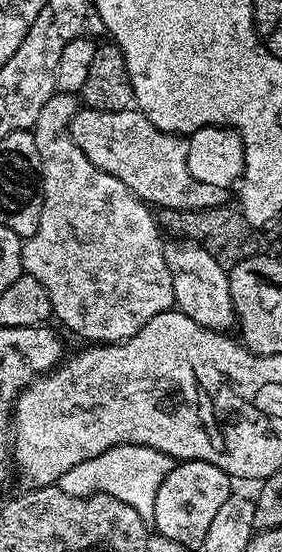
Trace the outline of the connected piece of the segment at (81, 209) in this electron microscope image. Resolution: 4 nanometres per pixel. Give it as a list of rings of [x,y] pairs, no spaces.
[[[55,92],[50,99],[46,99],[46,107],[42,107],[35,125],[30,130],[34,135],[34,147],[38,147],[40,194],[44,198],[42,199],[42,215],[38,219],[38,231],[34,231],[34,235],[26,238],[22,245],[22,269],[34,279],[38,279],[38,283],[42,283],[42,287],[46,287],[46,295],[50,295],[52,304],[52,317],[60,320],[70,332],[77,333],[82,339],[81,342],[115,343],[130,339],[138,331],[142,331],[142,327],[146,327],[146,323],[150,323],[150,319],[154,319],[154,315],[162,315],[167,309],[175,306],[174,279],[170,275],[170,267],[166,267],[166,255],[164,254],[166,241],[165,238],[160,238],[162,230],[153,210],[140,198],[135,197],[132,189],[126,187],[126,183],[122,183],[122,179],[114,179],[114,175],[94,167],[94,163],[90,163],[90,159],[86,159],[86,155],[82,155],[78,143],[74,143],[72,132],[68,128],[74,119],[77,108],[78,101],[73,94]]]

